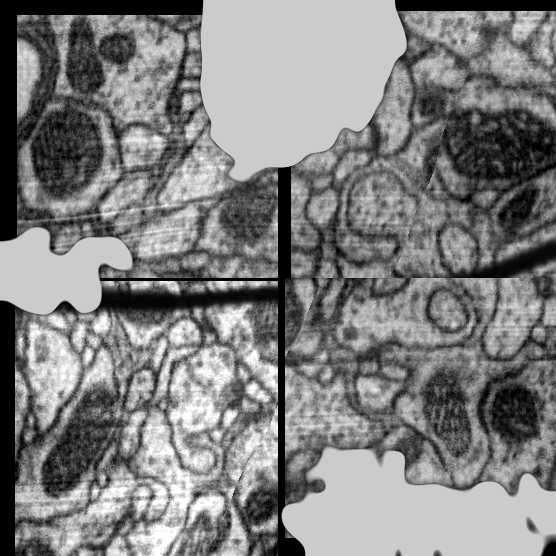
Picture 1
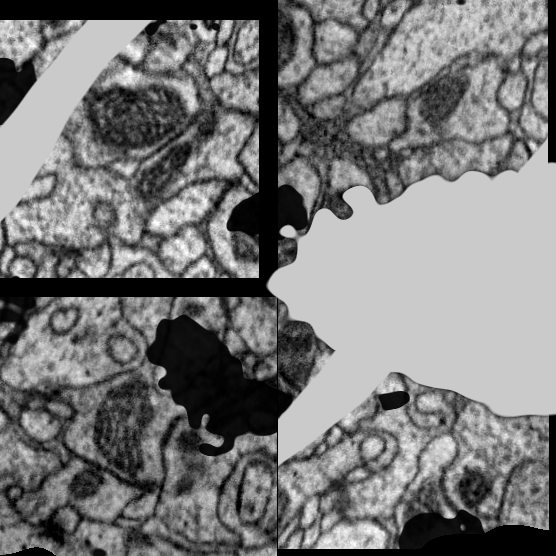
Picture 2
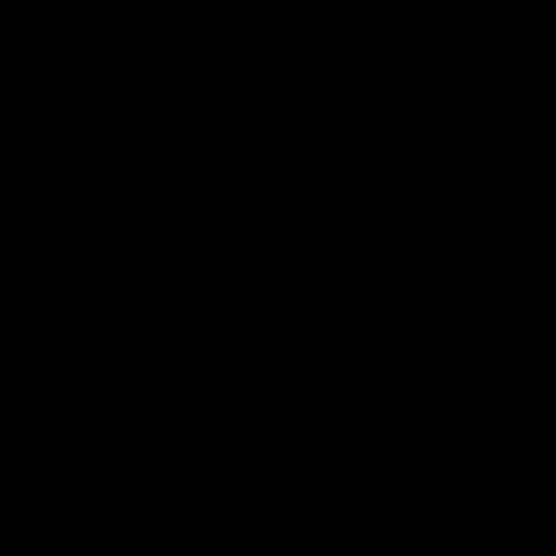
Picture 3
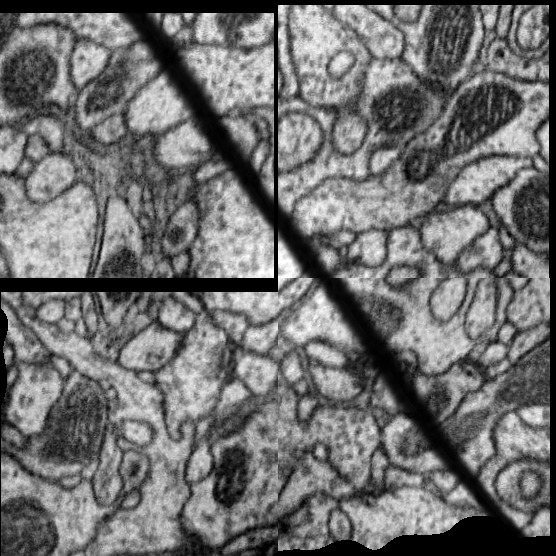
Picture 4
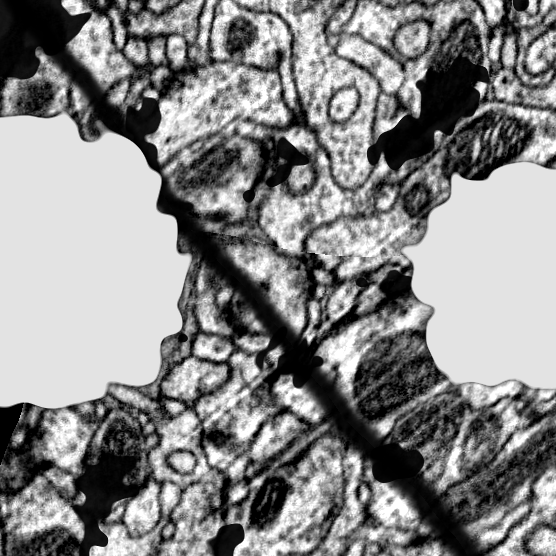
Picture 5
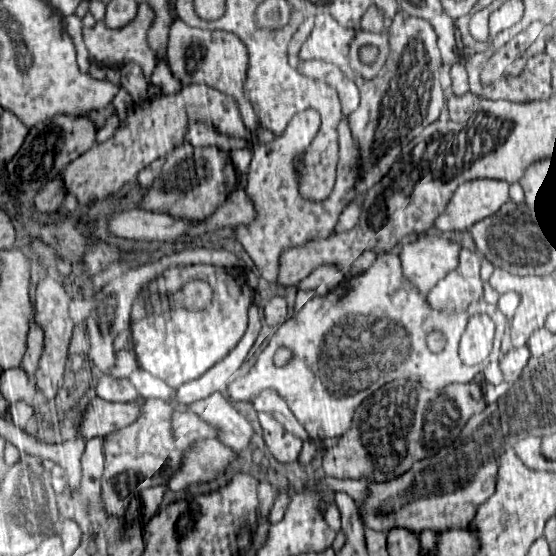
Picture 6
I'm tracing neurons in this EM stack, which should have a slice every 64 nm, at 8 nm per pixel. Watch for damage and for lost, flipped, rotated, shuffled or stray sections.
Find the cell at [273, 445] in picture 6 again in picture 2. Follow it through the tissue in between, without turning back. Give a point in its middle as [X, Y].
[39, 427]

